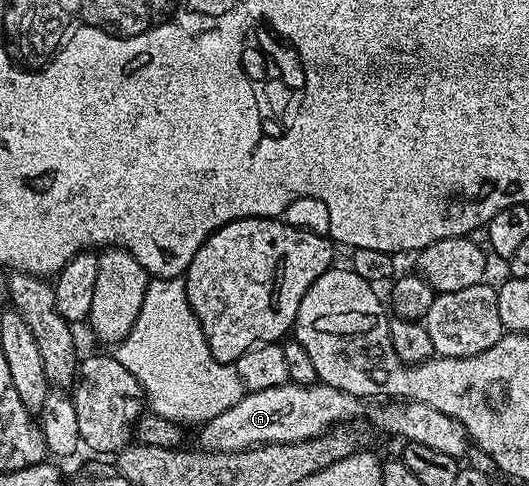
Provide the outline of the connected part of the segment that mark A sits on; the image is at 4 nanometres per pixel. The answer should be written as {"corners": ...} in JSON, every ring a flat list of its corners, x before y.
{"corners":[[288,384,277,388,265,388,244,393,233,408,208,418,198,427,200,451,209,453,233,453,242,450,253,449,256,446,271,444,293,444,299,441,309,441,310,438,321,437,332,427,342,427,350,423,350,418,359,414,360,399,353,397,349,392,341,392,332,386,316,384,313,386,297,386]]}

